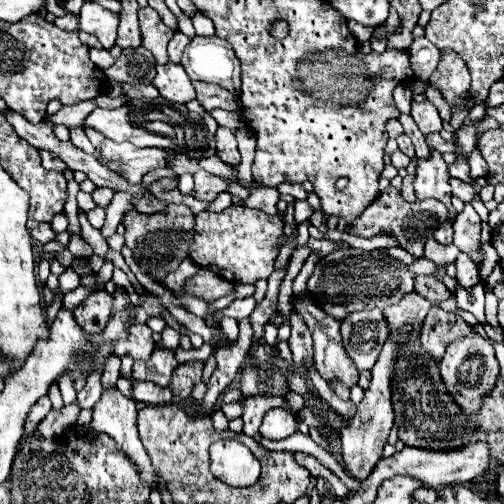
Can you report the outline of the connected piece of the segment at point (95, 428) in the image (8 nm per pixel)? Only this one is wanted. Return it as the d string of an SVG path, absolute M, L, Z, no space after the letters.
M112 386L110 390L104 390L102 396L100 396L100 400L94 404L94 408L92 408L92 422L90 422L90 428L88 430L90 430L92 436L96 436L96 434L108 434L110 438L114 438L116 444L126 452L126 456L130 460L134 460L134 464L140 470L140 476L146 482L154 484L154 468L152 468L152 464L148 460L148 454L144 452L144 446L142 446L140 438L138 438L136 412L138 412L136 410L136 404L130 398L126 398L124 394L120 394L116 386Z

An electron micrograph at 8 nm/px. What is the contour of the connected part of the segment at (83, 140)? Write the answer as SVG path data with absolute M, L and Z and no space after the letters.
M83 128L71 129L70 140L75 146L79 147L87 154L93 155L102 165L105 165L100 158L100 151L91 145L91 142L86 136Z

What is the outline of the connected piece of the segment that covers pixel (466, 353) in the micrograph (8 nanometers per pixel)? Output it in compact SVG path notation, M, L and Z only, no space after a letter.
M468 336L464 340L456 340L446 348L444 358L440 360L440 374L444 384L448 384L448 392L456 400L456 404L462 408L464 414L476 412L482 406L484 396L494 388L496 378L500 374L500 366L494 352L494 340L486 336Z

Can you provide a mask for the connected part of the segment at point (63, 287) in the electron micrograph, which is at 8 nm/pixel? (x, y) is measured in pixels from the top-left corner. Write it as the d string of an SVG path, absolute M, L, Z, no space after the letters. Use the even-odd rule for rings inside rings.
M68 267L66 272L59 276L59 290L65 294L80 285L80 276L76 274L72 267Z

